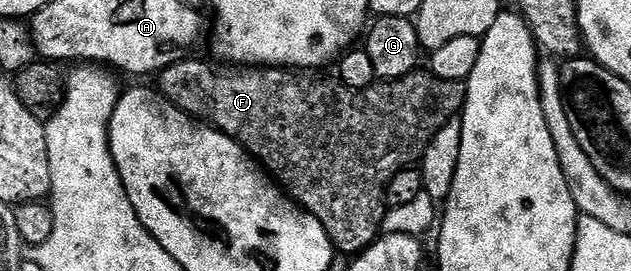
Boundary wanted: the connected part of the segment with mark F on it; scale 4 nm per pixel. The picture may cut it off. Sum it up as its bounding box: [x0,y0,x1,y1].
[157,56,467,255]

